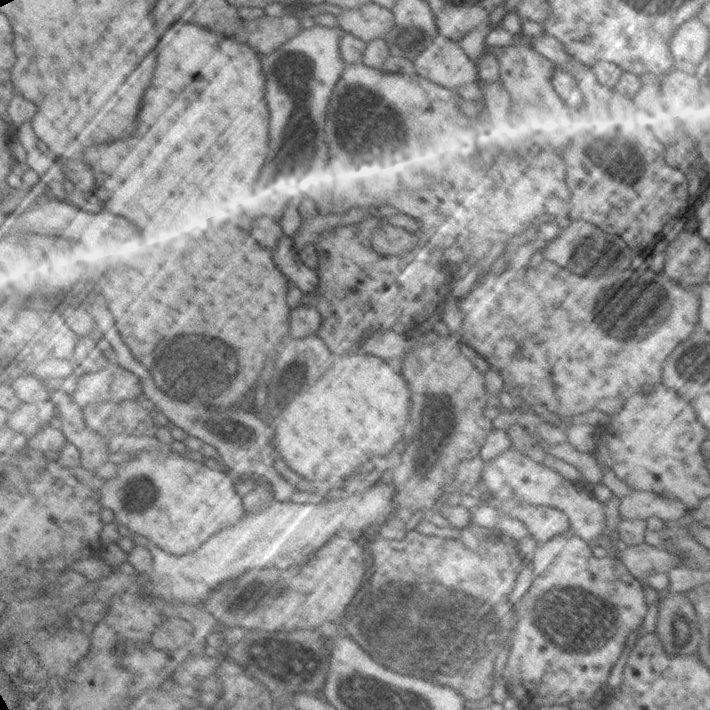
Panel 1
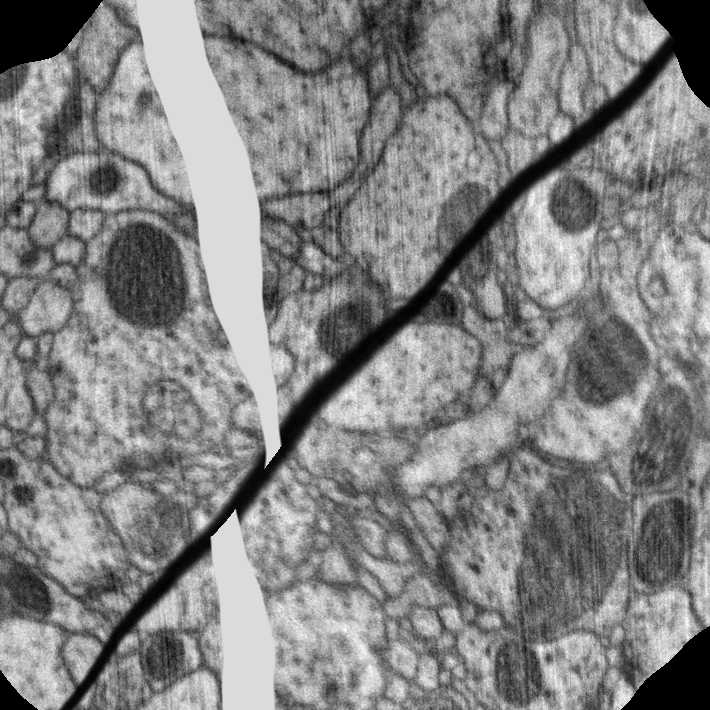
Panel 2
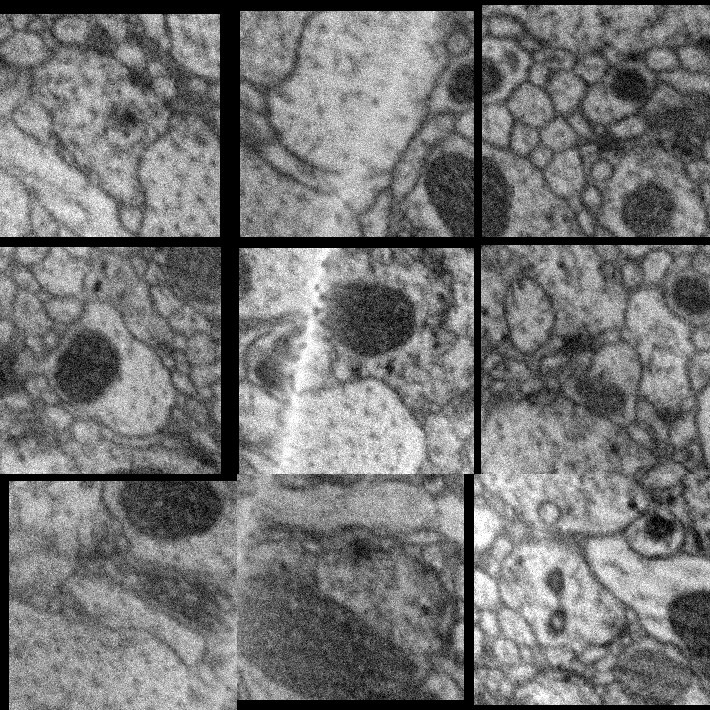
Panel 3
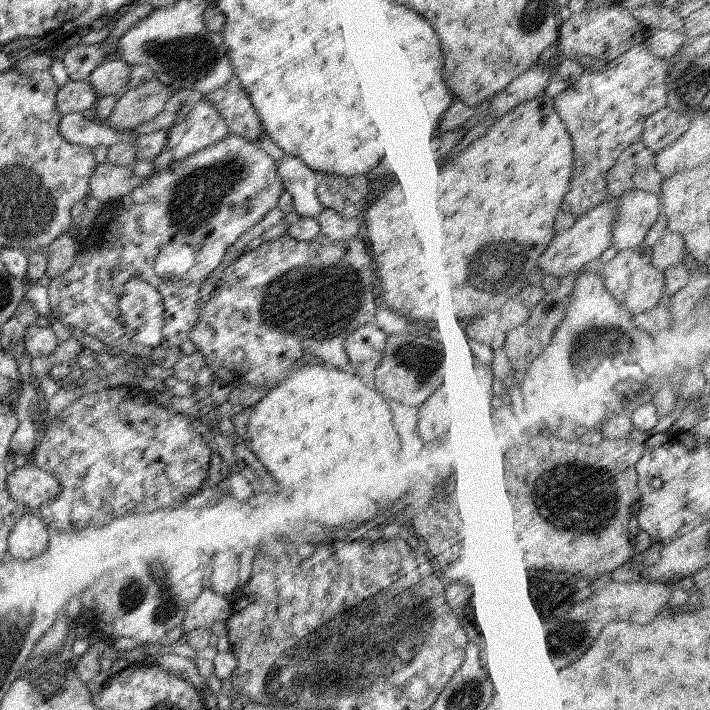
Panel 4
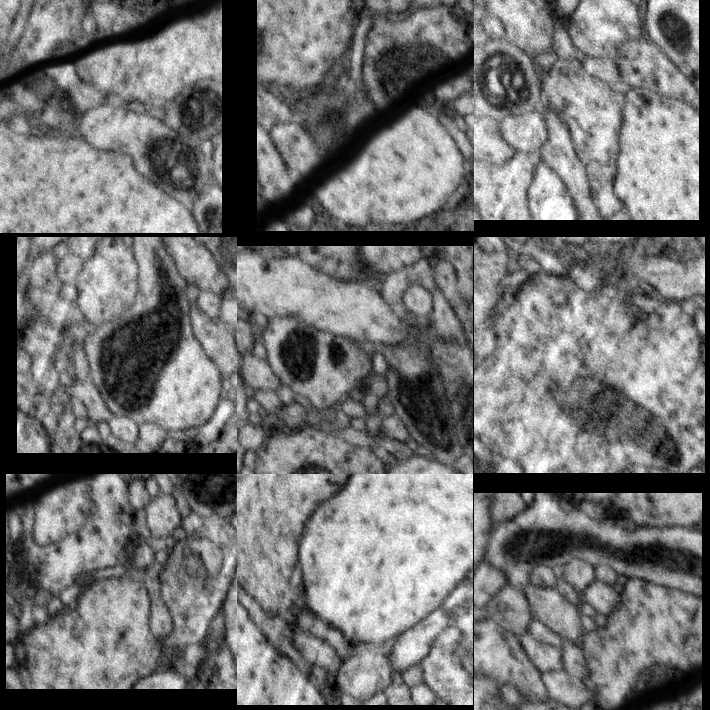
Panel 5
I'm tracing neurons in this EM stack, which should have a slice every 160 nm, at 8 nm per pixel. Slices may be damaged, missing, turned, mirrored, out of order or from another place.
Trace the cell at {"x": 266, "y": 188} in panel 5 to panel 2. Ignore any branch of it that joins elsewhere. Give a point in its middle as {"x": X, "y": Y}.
{"x": 498, "y": 349}

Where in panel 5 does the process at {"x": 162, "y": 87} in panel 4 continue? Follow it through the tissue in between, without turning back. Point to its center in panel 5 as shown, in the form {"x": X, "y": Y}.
{"x": 547, "y": 606}

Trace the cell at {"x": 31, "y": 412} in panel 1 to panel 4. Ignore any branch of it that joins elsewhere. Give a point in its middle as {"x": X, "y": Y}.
{"x": 629, "y": 277}

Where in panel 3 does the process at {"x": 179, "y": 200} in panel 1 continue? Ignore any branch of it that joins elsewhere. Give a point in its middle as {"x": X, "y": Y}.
{"x": 367, "y": 69}

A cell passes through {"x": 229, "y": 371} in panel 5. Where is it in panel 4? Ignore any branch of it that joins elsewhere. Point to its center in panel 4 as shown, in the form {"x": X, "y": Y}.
{"x": 522, "y": 346}

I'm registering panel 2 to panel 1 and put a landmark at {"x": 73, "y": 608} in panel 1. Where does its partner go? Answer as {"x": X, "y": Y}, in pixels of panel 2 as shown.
{"x": 693, "y": 208}

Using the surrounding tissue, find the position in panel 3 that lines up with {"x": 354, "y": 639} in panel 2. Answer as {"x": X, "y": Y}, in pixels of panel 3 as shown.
{"x": 545, "y": 596}

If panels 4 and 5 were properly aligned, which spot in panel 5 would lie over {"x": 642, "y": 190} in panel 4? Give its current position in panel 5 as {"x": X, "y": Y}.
{"x": 545, "y": 183}

